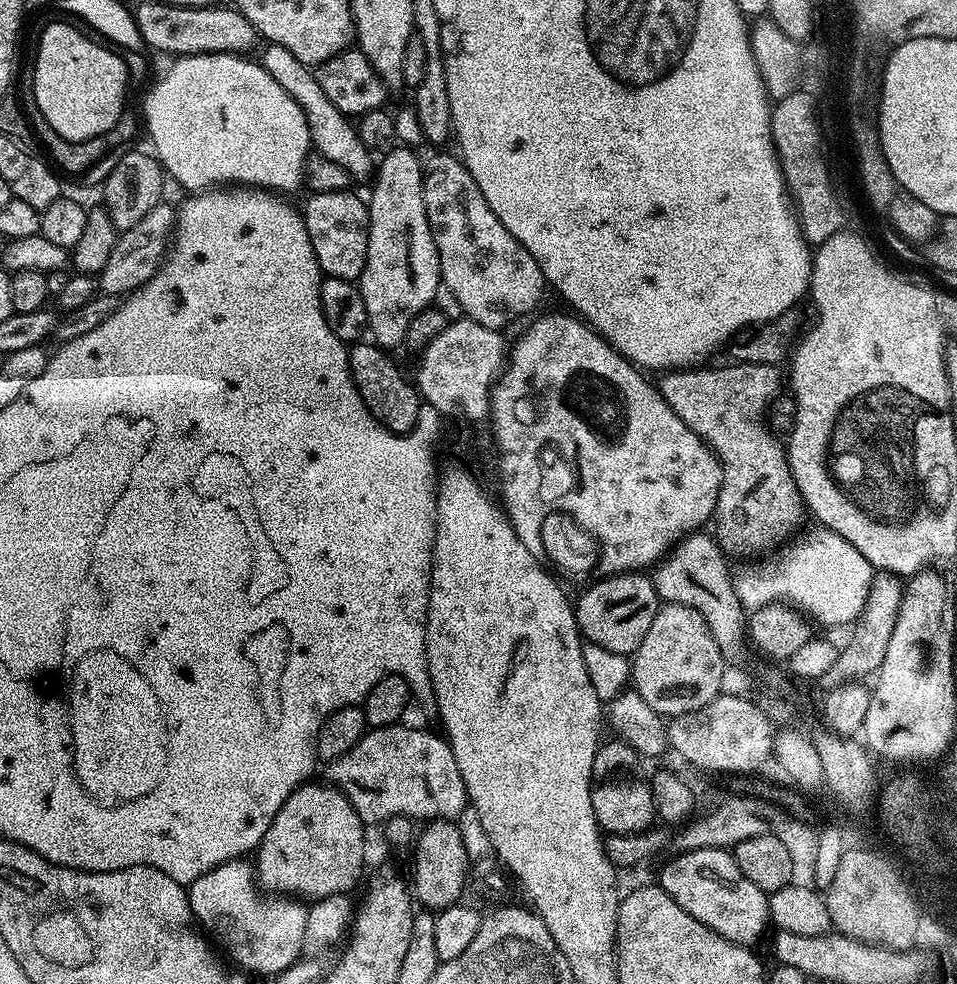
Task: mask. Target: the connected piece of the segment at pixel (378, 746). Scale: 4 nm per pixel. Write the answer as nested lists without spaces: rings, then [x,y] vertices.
[[[401,722],[365,731],[364,737],[349,752],[323,765],[328,775],[327,783],[335,786],[352,803],[365,826],[380,826],[392,815],[406,815],[416,822],[431,822],[435,819],[455,821],[460,812],[469,807],[468,791],[447,739],[440,734],[435,736],[424,728],[407,728],[406,725]]]

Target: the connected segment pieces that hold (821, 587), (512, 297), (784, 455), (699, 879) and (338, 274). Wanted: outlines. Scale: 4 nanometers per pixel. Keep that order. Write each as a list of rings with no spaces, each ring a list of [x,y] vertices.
[[[827,530],[816,531],[820,532],[814,533],[809,540],[793,543],[773,572],[756,572],[753,576],[739,577],[736,592],[745,609],[761,608],[763,604],[773,602],[789,602],[815,623],[817,620],[820,624],[848,626],[860,619],[874,575],[872,564],[866,562],[866,558],[862,558],[862,554],[846,542],[846,538]]]
[[[452,156],[430,157],[428,162],[426,160],[426,171],[423,173],[425,214],[437,244],[438,258],[441,259],[440,278],[457,298],[467,319],[487,328],[504,330],[511,320],[537,311],[536,303],[546,293],[546,281],[538,262],[534,262],[532,255],[514,239],[510,230],[498,222],[494,210],[486,206],[486,198],[482,198],[482,190],[478,190],[478,182],[470,178],[463,160]]]
[[[728,362],[725,368],[701,366],[687,370],[672,370],[664,381],[659,381],[660,393],[666,402],[698,434],[701,440],[716,453],[722,470],[722,482],[718,490],[718,502],[714,513],[714,539],[729,557],[764,556],[775,550],[779,544],[787,545],[792,535],[800,528],[806,517],[804,499],[794,482],[794,474],[788,465],[788,453],[779,440],[764,425],[764,411],[772,404],[772,399],[780,392],[780,371],[774,364],[742,364]]]
[[[723,848],[676,854],[660,872],[659,887],[698,922],[710,926],[722,938],[735,944],[756,946],[760,935],[770,928],[768,896],[738,870],[736,857]]]
[[[345,190],[343,192],[313,192],[307,197],[309,200],[305,202],[304,208],[302,207],[302,215],[304,217],[304,225],[306,226],[306,234],[310,234],[310,246],[314,246],[314,258],[318,258],[318,266],[321,273],[325,277],[333,276],[339,280],[350,280],[353,282],[359,281],[360,275],[367,262],[367,238],[368,238],[368,211],[369,205],[359,200],[358,197],[352,193],[352,190]]]

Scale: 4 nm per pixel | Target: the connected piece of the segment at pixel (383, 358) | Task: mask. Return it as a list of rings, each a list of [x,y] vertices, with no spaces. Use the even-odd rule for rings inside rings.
[[[357,342],[348,348],[348,365],[354,386],[362,394],[362,402],[383,428],[401,434],[411,432],[418,422],[422,397],[413,381],[400,373],[389,353],[375,342]]]

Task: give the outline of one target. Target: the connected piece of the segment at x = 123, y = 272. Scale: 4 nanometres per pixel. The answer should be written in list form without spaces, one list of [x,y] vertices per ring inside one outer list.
[[[161,202],[142,218],[142,222],[134,222],[134,226],[123,229],[117,235],[114,250],[106,258],[102,270],[98,274],[98,288],[103,295],[125,297],[129,292],[141,288],[156,272],[166,254],[170,235],[174,230],[174,208],[167,202]]]

